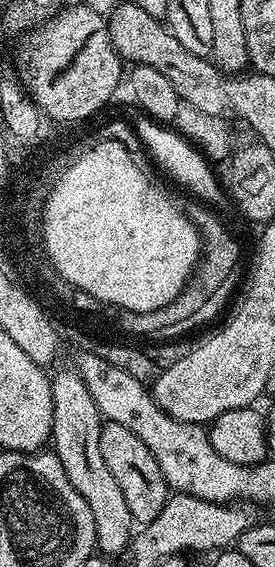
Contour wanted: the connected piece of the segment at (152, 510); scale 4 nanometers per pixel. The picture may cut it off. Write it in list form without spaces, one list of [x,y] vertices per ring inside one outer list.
[[[110,422],[104,423],[99,445],[105,466],[109,466],[117,486],[121,486],[121,495],[125,497],[125,506],[129,506],[132,521],[139,526],[153,522],[153,518],[157,518],[165,506],[169,489],[165,474],[161,474],[161,466],[157,466],[157,458],[153,458],[149,446],[145,446],[145,442],[141,442],[133,430]]]

